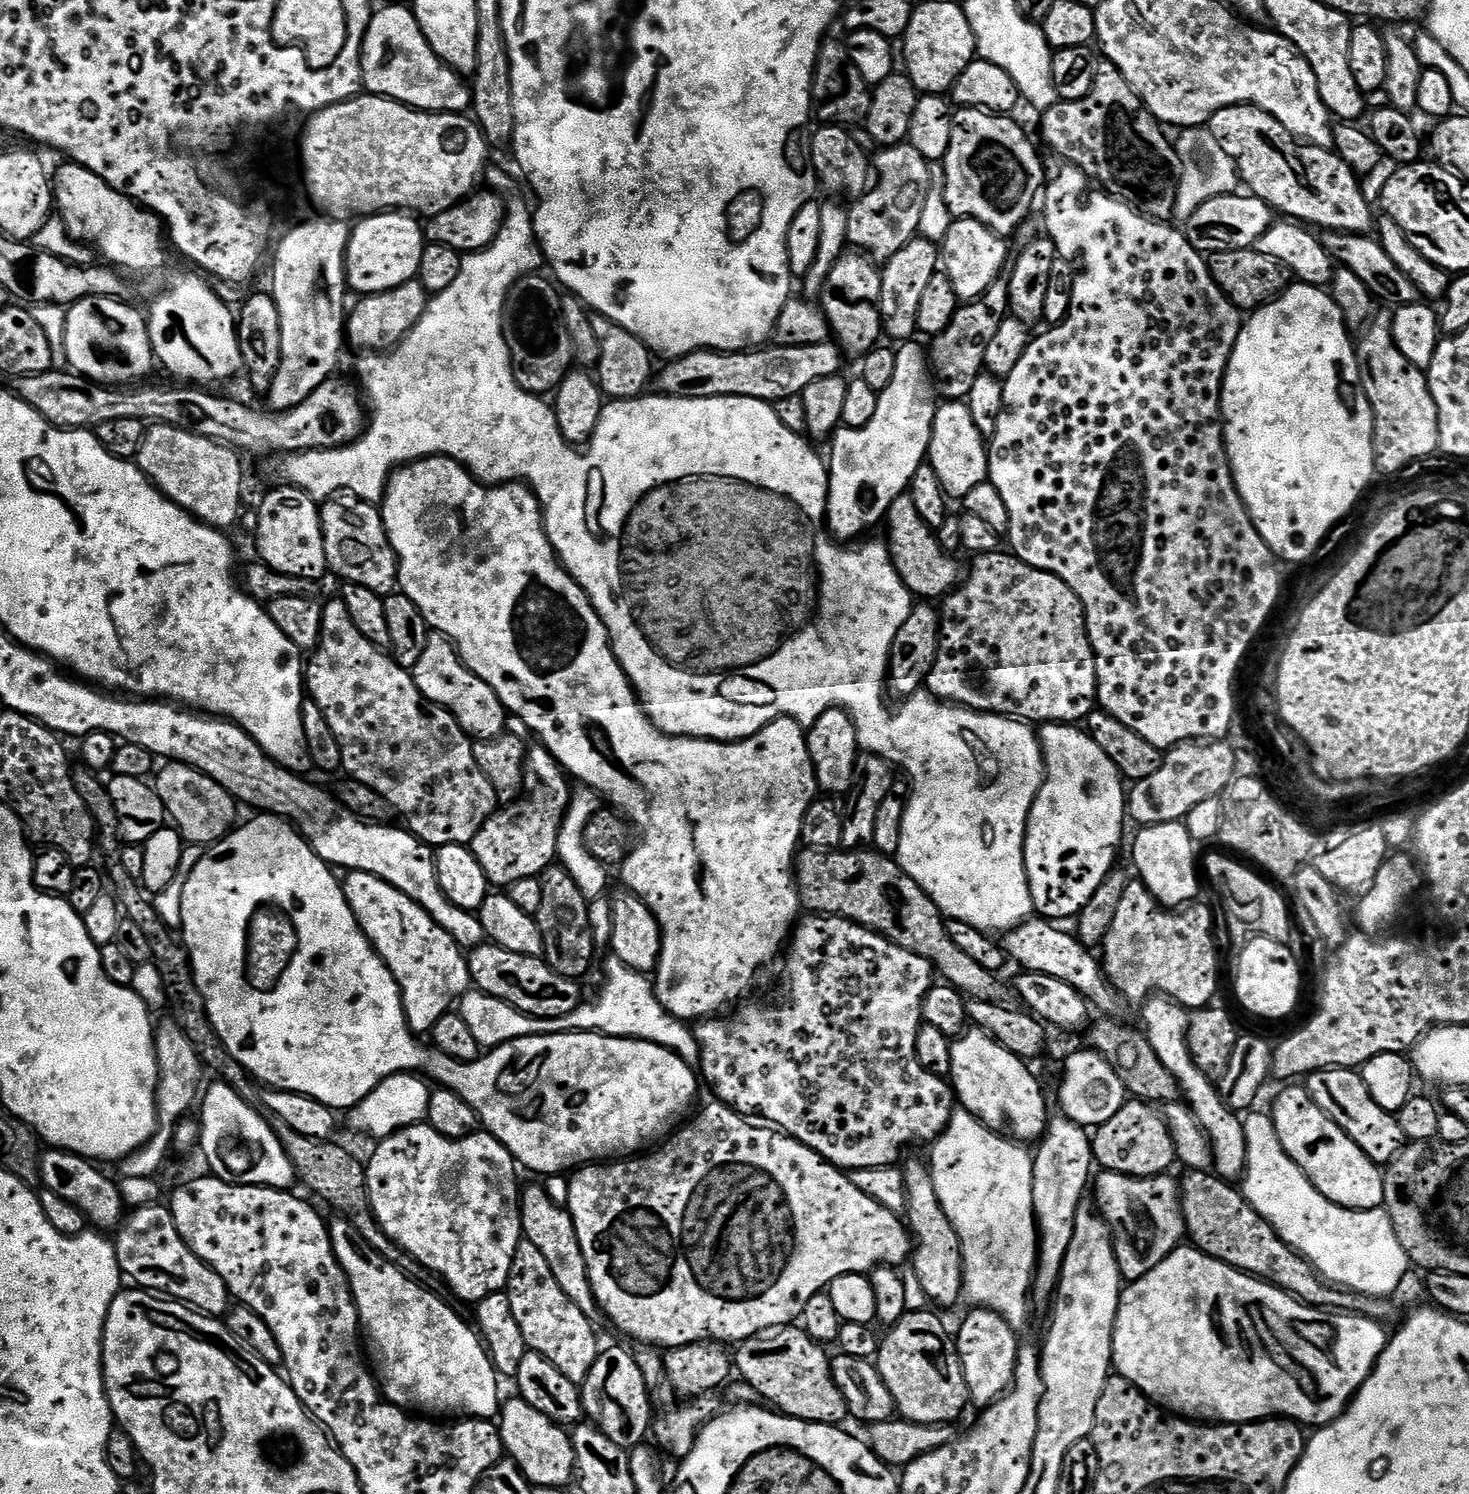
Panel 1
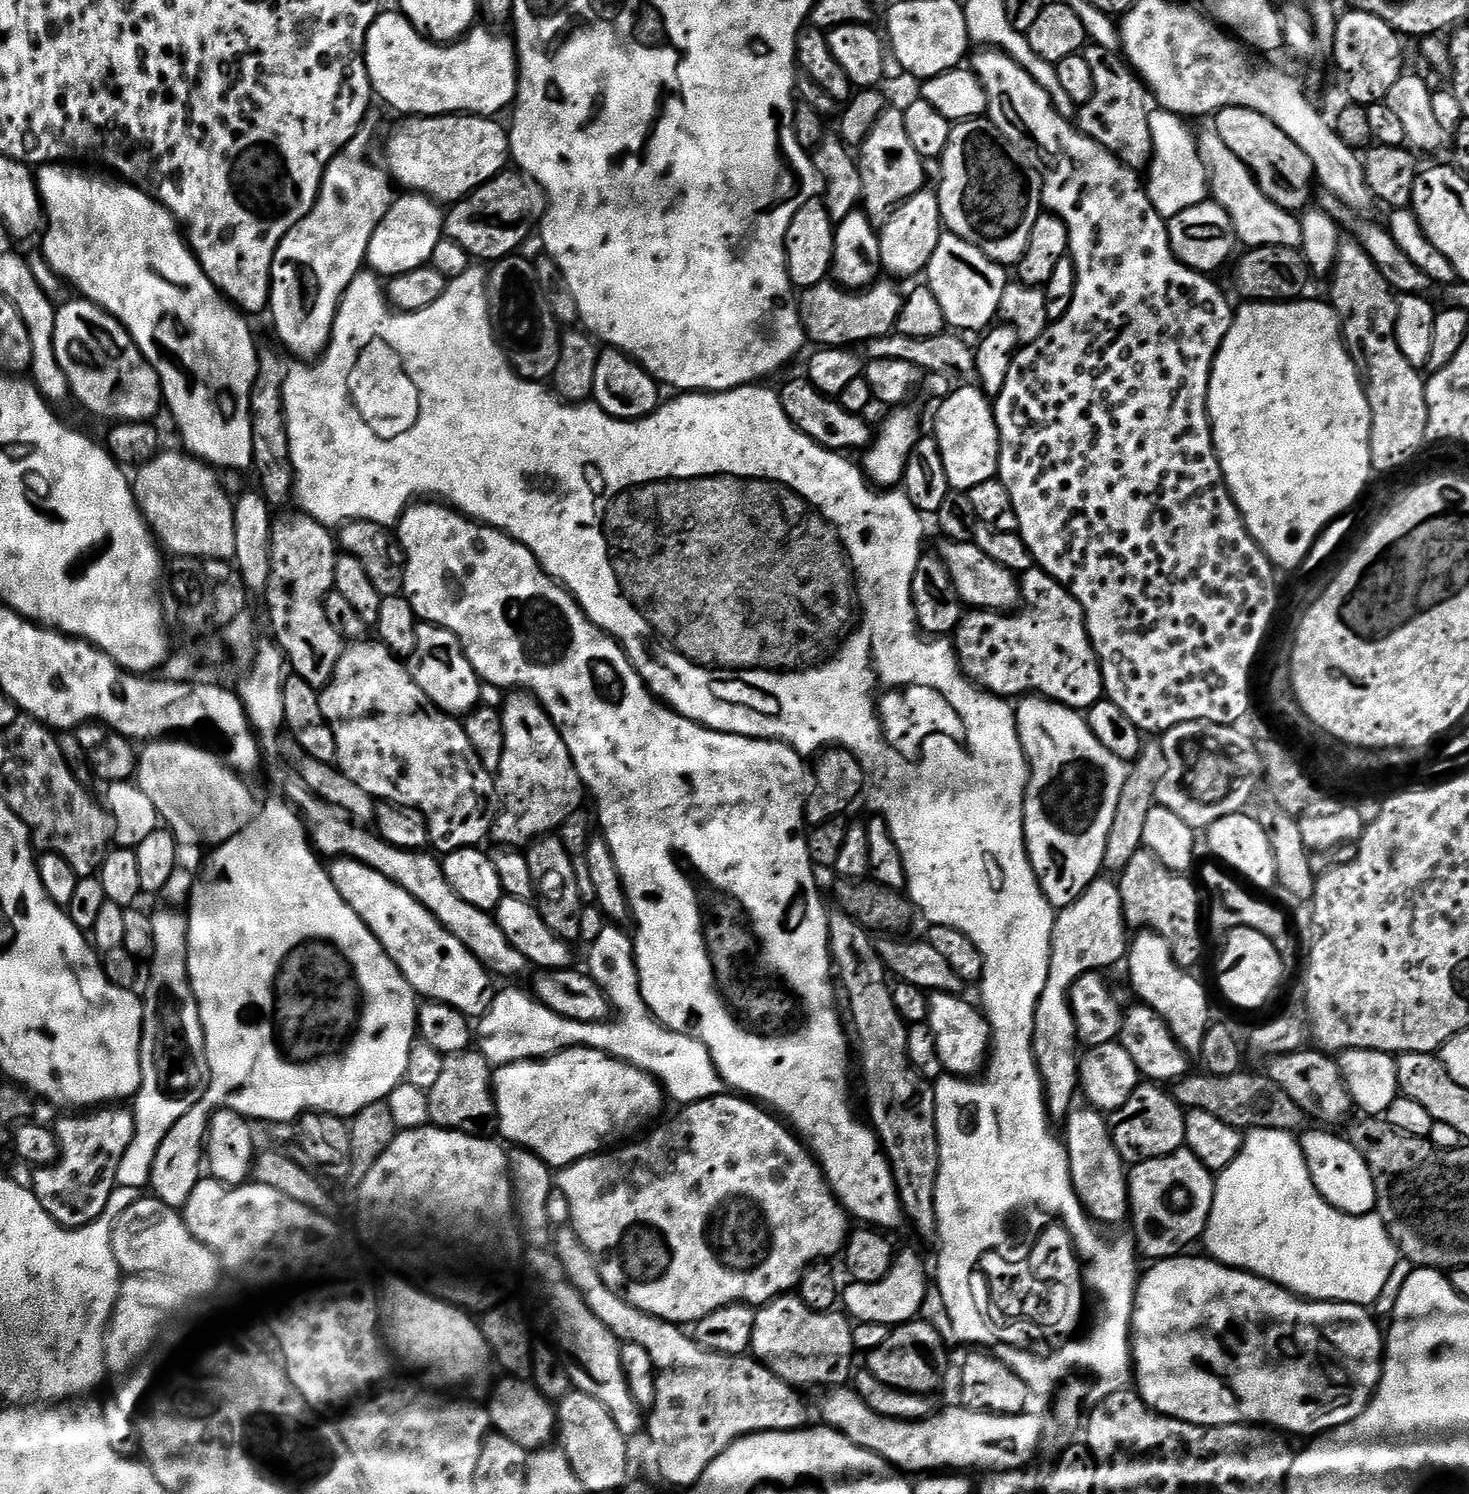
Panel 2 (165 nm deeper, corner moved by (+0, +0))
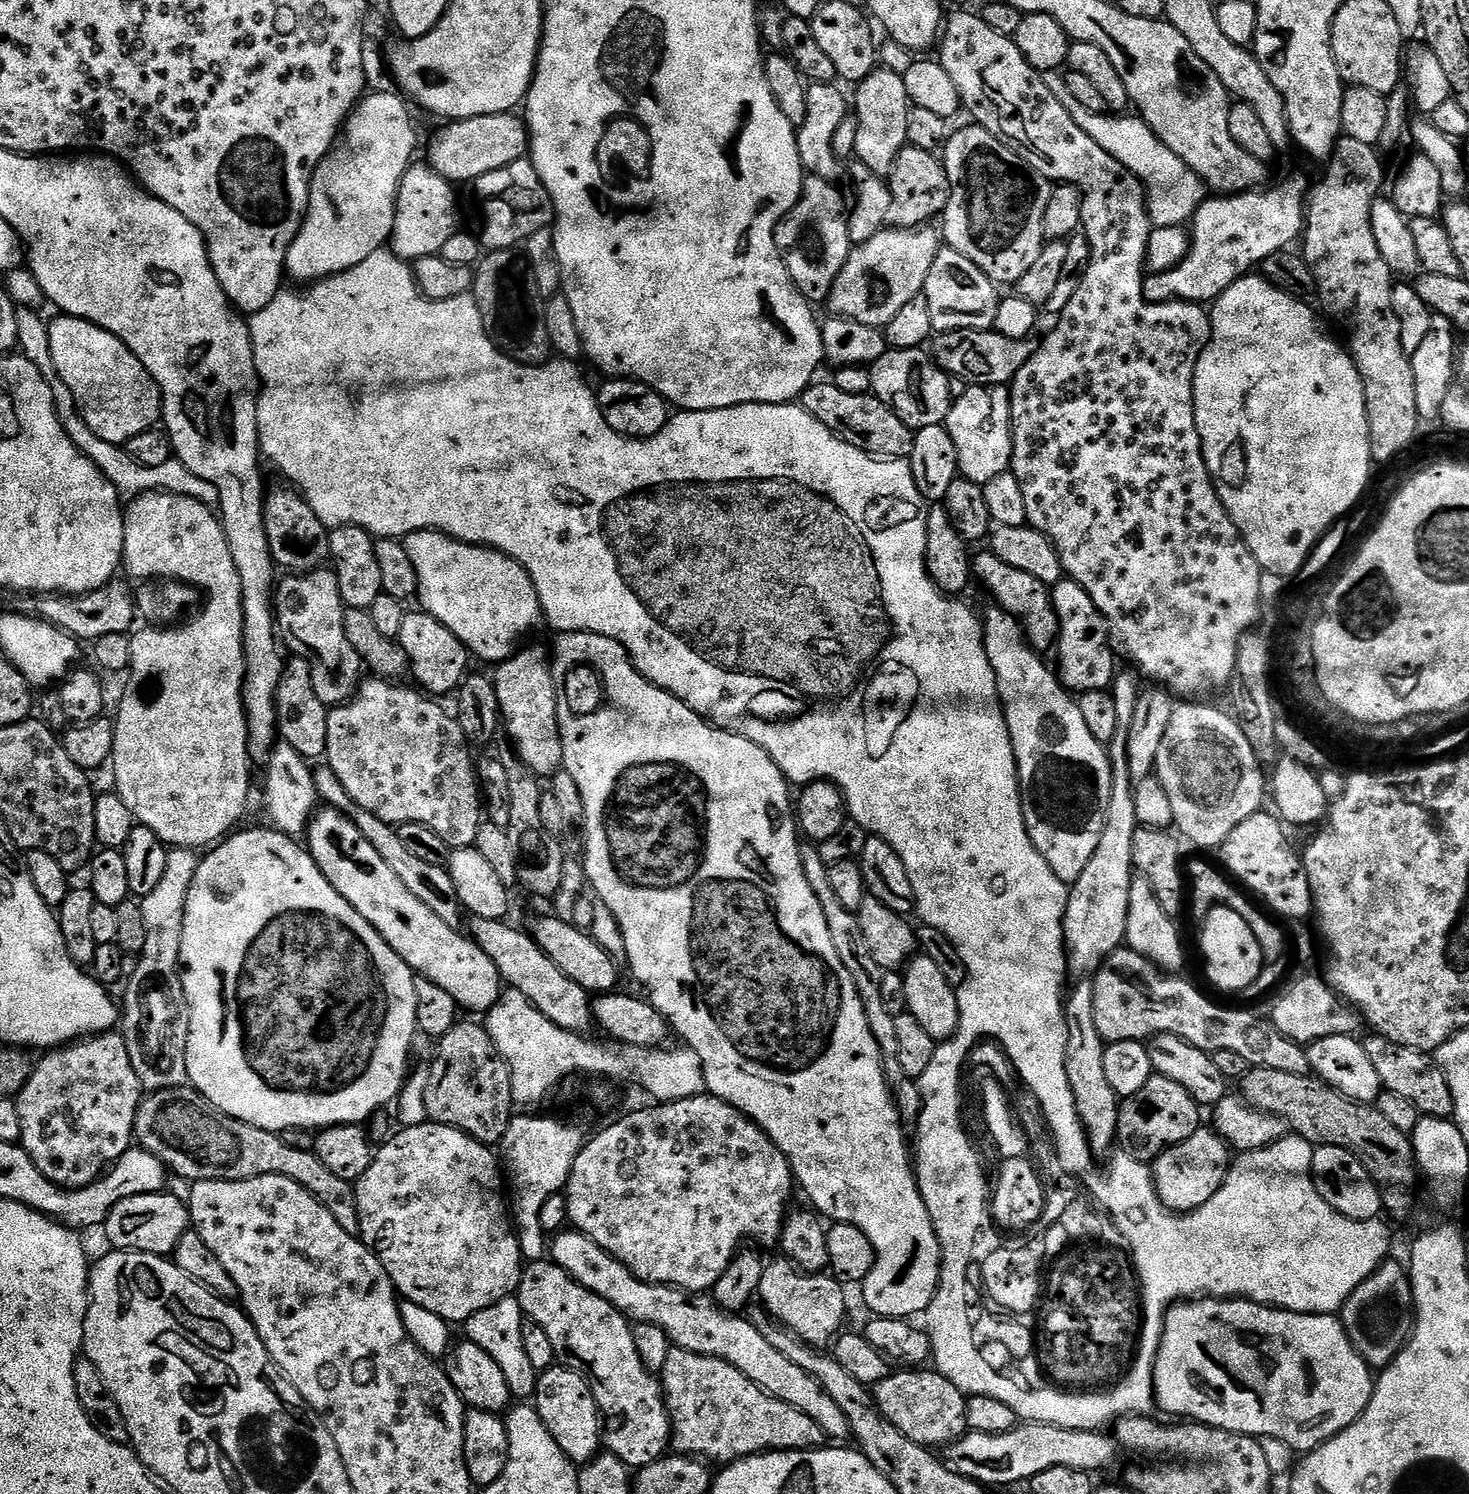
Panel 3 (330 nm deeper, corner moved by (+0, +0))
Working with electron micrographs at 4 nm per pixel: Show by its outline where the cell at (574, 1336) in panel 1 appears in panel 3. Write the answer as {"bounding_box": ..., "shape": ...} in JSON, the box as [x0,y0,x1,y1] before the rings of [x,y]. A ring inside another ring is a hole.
{"bounding_box":[518,1259,672,1470],"shape":[[[551,1259],[533,1260],[520,1274],[518,1289],[520,1310],[531,1323],[542,1326],[546,1338],[550,1338],[553,1357],[563,1367],[572,1368],[588,1379],[590,1390],[596,1399],[601,1413],[612,1421],[607,1421],[602,1440],[607,1451],[612,1452],[629,1469],[639,1470],[650,1466],[656,1460],[663,1460],[672,1443],[672,1423],[668,1417],[668,1407],[664,1401],[664,1389],[661,1381],[642,1362],[638,1349],[634,1346],[633,1325],[610,1302],[598,1298],[590,1290],[586,1290],[577,1280],[570,1278],[566,1270],[562,1270]]]}

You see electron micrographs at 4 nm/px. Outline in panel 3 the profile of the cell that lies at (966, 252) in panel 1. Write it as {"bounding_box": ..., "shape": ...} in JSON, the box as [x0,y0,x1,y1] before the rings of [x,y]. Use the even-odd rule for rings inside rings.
{"bounding_box":[922,246,1001,333],"shape":[[[944,246],[934,258],[934,266],[930,266],[930,274],[926,274],[926,286],[922,295],[928,300],[930,322],[937,333],[957,332],[958,330],[987,332],[995,325],[996,311],[1001,301],[1001,297],[996,296],[996,292],[998,292],[997,285],[992,283],[985,272],[978,270],[978,266],[974,266],[974,262],[970,262],[970,258],[958,254],[958,250]]]}

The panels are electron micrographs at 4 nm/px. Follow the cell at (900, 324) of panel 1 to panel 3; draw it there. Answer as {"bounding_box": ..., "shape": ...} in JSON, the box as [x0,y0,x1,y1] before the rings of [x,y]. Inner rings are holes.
{"bounding_box":[886,146,952,230],"shape":[[[909,146],[900,151],[900,158],[890,176],[890,187],[892,197],[890,211],[886,213],[887,227],[919,230],[943,213],[952,193],[952,179],[939,155]]]}

